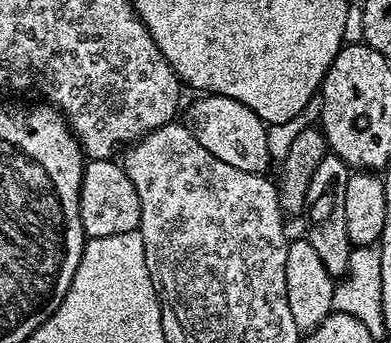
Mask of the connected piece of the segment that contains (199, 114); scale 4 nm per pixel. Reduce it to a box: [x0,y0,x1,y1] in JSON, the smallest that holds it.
[185,94,273,173]

